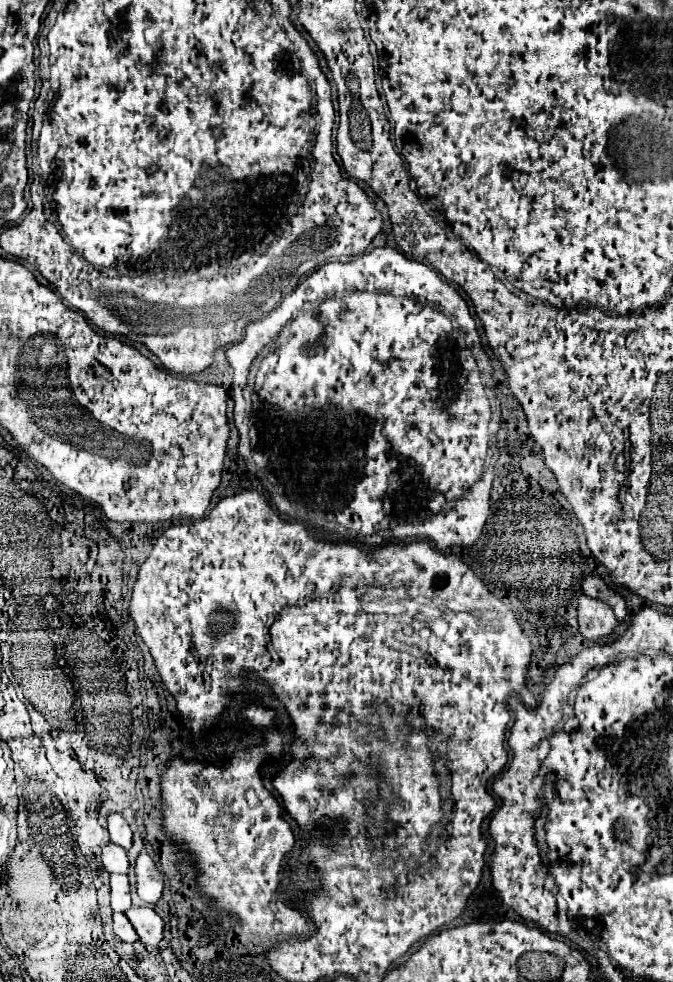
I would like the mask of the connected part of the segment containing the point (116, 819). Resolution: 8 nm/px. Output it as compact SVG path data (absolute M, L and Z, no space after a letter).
M120 813L108 817L108 831L110 831L112 843L116 843L116 845L120 845L124 849L130 849L132 847L132 831L130 831L130 825L124 821L124 817Z

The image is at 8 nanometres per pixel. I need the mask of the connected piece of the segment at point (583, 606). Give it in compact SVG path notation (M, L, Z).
M580 595L578 599L578 623L580 623L580 633L586 641L598 641L610 637L618 627L614 611L610 611L606 603L590 599L586 595Z

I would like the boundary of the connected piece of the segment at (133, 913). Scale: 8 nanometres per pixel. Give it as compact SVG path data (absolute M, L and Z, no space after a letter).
M132 907L126 911L126 917L134 925L142 943L158 947L158 943L164 937L164 921L152 907Z

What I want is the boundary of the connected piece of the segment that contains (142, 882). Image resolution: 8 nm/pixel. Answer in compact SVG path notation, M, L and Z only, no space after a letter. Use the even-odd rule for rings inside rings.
M140 853L136 859L136 889L138 897L148 905L156 905L162 897L164 875L156 869L152 857L148 853Z

